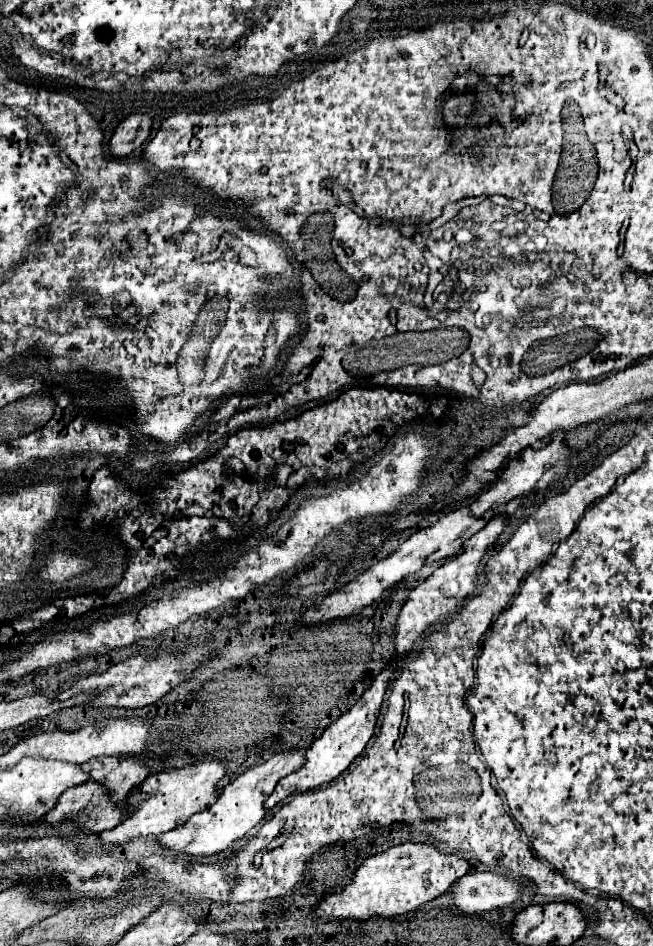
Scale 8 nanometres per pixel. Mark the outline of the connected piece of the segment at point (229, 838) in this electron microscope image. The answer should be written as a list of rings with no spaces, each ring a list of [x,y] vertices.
[[[307,748],[277,752],[267,762],[249,768],[239,778],[235,778],[231,784],[227,784],[219,792],[219,796],[213,804],[209,804],[205,810],[193,814],[185,824],[173,828],[171,832],[161,834],[159,842],[165,844],[167,848],[171,848],[173,852],[193,854],[193,856],[213,856],[217,852],[225,852],[235,840],[249,834],[265,818],[265,814],[267,814],[267,810],[263,806],[265,800],[271,796],[275,784],[283,776],[289,776],[297,768],[303,768],[305,752],[307,752]]]

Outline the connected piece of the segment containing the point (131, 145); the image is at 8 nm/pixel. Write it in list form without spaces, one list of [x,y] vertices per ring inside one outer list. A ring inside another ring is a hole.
[[[133,112],[129,114],[117,128],[109,142],[109,150],[113,156],[127,156],[143,146],[151,132],[151,116]]]

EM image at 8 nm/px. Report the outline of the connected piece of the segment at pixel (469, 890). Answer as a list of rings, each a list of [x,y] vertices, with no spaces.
[[[469,872],[451,888],[455,906],[463,914],[487,912],[493,908],[511,906],[523,894],[523,884],[493,872]]]

